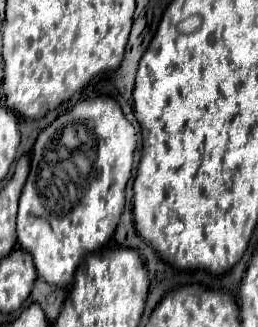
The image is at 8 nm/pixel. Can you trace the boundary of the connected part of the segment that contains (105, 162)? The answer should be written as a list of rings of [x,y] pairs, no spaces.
[[[103,94],[77,102],[39,134],[31,154],[31,174],[19,200],[17,240],[21,248],[31,252],[37,274],[45,282],[61,288],[71,286],[81,258],[87,252],[101,250],[111,240],[123,212],[125,186],[133,170],[135,148],[135,128],[127,122],[121,106]]]

